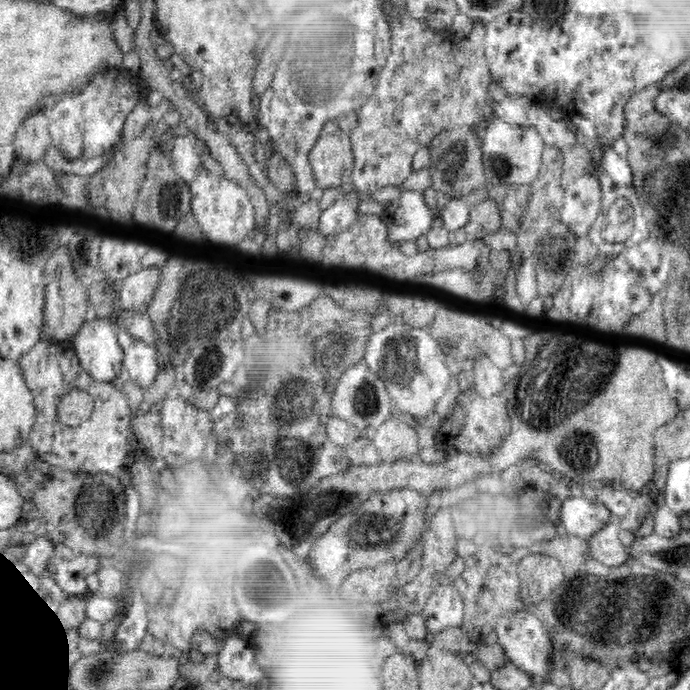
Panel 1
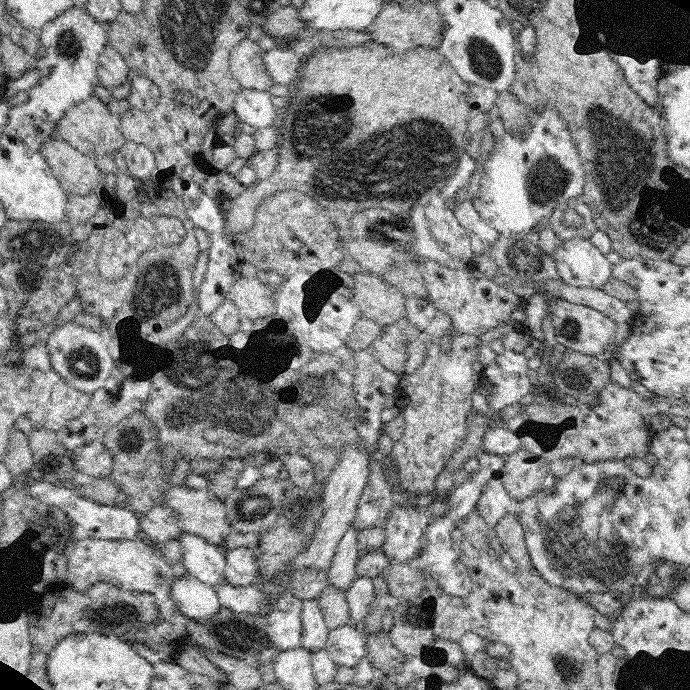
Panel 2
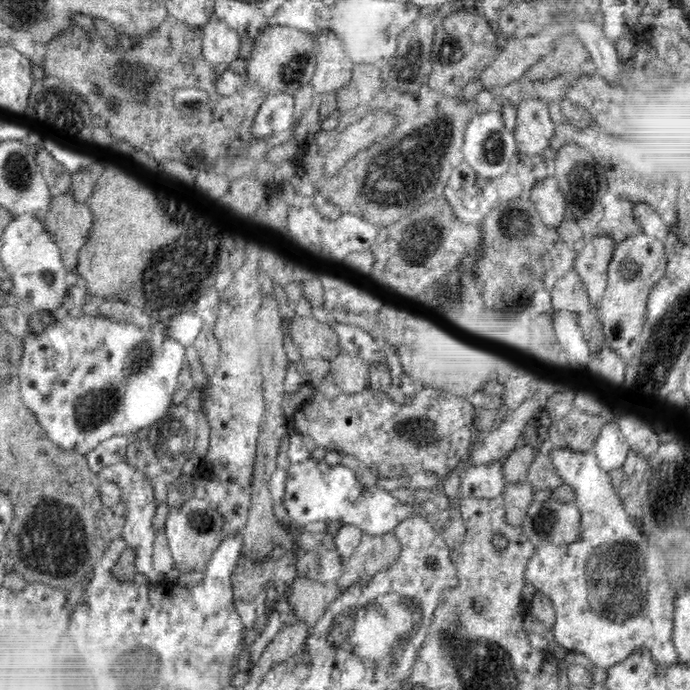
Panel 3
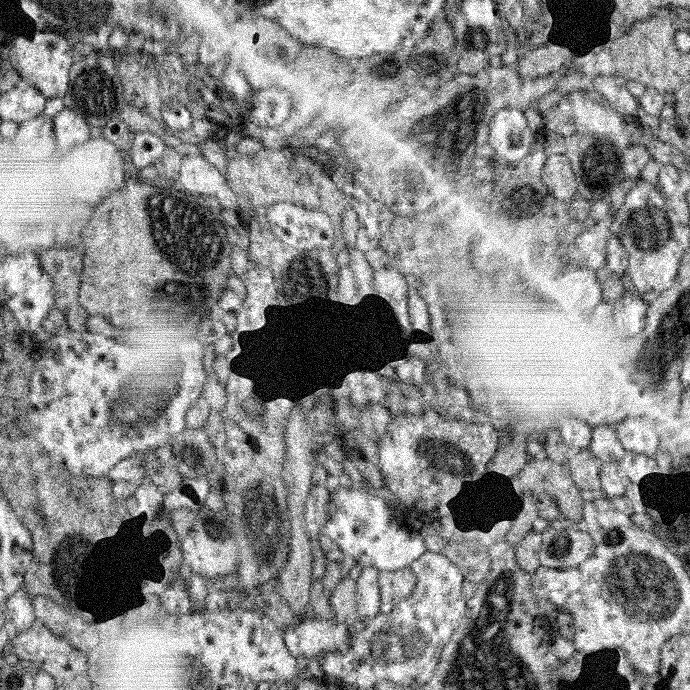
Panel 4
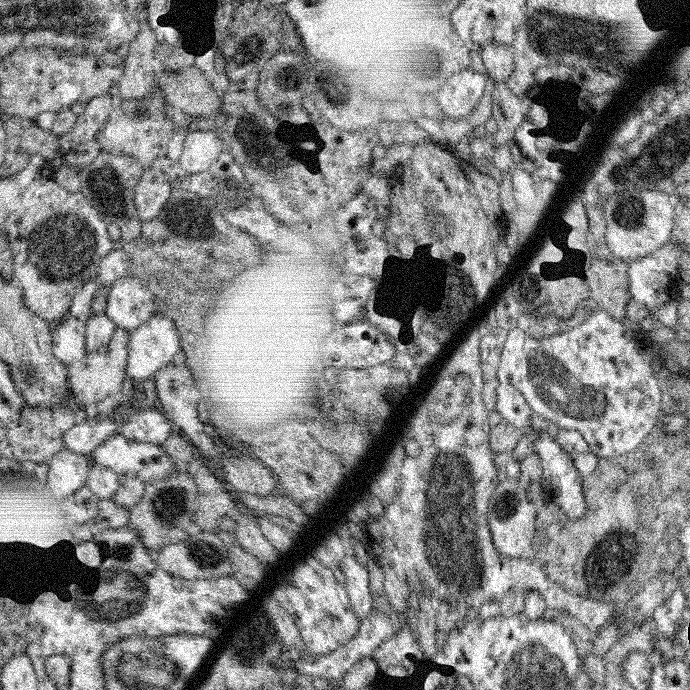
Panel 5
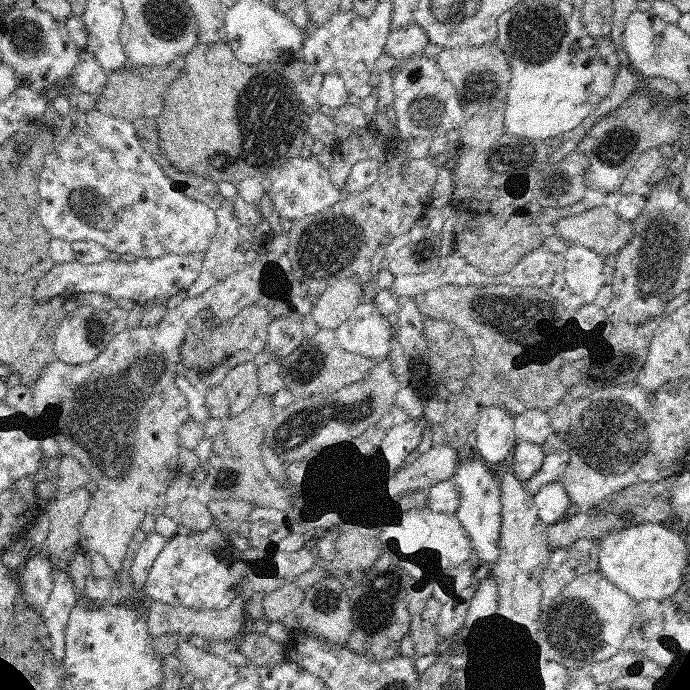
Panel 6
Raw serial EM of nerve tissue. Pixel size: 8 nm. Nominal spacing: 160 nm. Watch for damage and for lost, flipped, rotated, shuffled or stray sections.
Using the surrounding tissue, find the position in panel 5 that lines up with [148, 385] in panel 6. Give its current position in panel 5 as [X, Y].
[441, 489]

